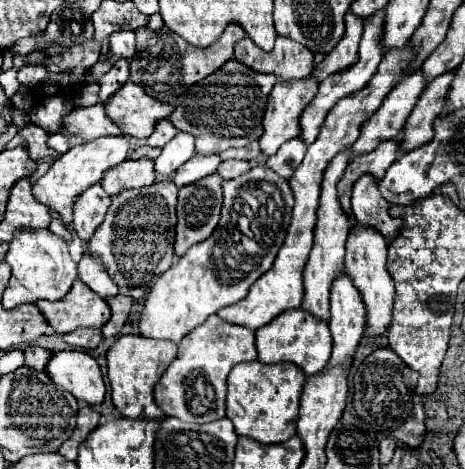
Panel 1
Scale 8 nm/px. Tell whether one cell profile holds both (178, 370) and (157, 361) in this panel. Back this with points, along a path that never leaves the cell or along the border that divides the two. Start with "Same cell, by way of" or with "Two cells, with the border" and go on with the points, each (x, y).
Two cells, with the border (164, 416), (163, 410), (157, 407), (155, 403), (154, 388), (159, 379), (161, 379), (162, 374), (171, 364), (171, 361), (177, 356), (178, 344)

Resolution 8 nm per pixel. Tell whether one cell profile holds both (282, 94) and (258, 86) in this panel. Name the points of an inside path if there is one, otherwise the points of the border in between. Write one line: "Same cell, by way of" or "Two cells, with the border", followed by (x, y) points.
Two cells, with the border (258, 140), (263, 134), (262, 120), (269, 95), (273, 87), (278, 83), (278, 80)

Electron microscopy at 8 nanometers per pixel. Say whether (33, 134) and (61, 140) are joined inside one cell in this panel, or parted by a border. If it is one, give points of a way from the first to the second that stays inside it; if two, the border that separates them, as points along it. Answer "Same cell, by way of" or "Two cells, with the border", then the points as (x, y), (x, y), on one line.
Two cells, with the border (49, 134), (49, 140), (47, 145), (51, 149), (54, 149), (59, 155)

